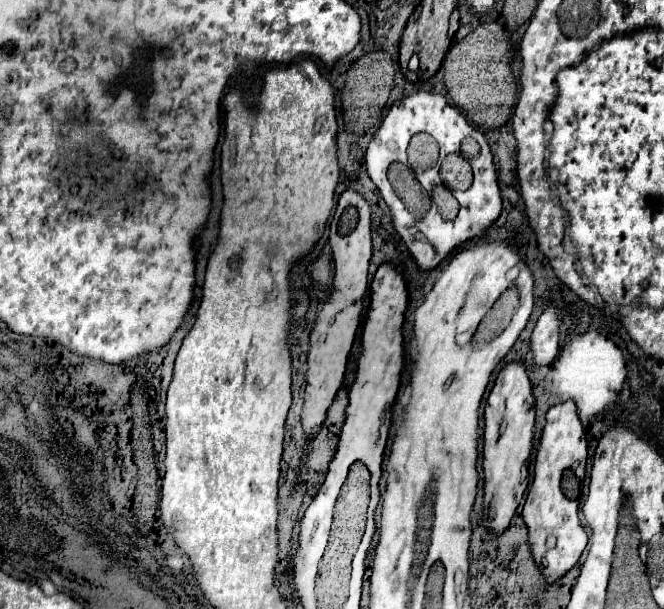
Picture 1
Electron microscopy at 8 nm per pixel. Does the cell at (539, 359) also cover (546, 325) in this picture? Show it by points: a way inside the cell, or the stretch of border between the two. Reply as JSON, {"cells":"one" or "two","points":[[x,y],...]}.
{"cells":"one","points":[[537,342]]}

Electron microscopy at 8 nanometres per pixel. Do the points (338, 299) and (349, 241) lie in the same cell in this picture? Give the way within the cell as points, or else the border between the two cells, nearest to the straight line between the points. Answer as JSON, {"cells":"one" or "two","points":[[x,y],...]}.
{"cells":"one","points":[[340,298],[345,281]]}

